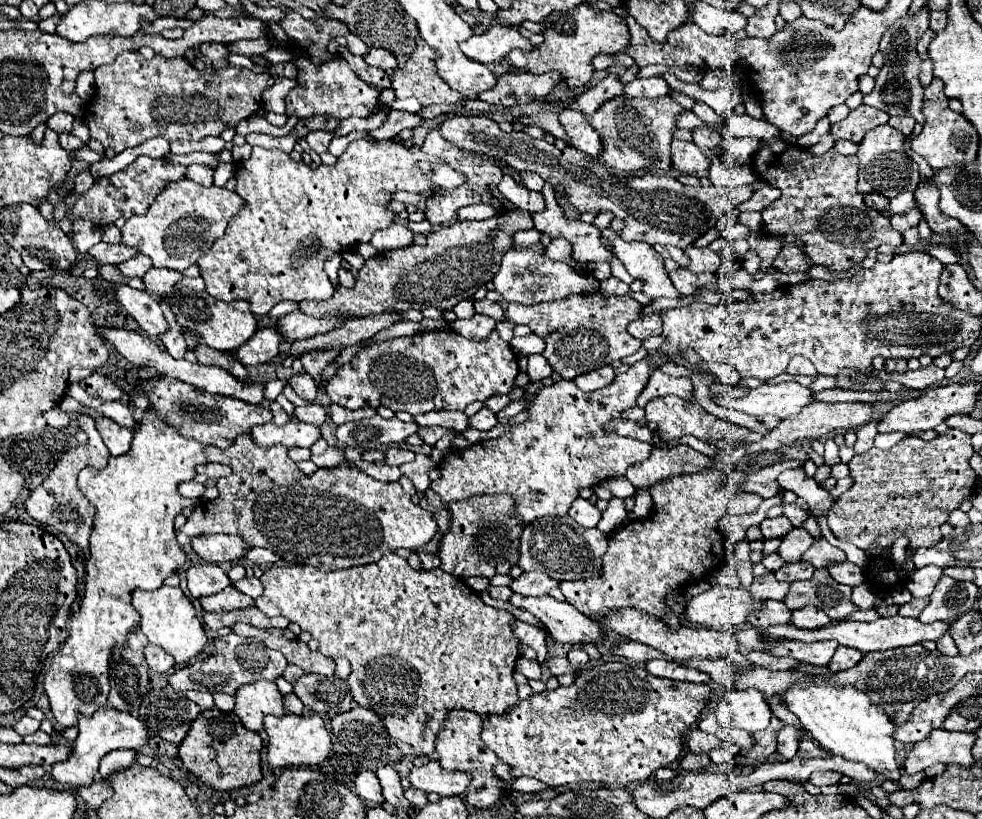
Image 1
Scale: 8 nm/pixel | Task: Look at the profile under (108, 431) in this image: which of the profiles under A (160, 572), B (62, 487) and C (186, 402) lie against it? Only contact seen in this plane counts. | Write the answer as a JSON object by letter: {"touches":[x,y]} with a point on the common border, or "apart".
{"A":{"touches":[128,449]},"B":{"touches":[98,432]},"C":"apart"}

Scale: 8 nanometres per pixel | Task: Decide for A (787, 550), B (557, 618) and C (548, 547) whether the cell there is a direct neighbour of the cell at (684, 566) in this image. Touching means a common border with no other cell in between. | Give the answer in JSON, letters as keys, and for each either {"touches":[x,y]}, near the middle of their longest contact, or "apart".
{"A":"apart","B":{"touches":[580,611]},"C":{"touches":[593,576]}}

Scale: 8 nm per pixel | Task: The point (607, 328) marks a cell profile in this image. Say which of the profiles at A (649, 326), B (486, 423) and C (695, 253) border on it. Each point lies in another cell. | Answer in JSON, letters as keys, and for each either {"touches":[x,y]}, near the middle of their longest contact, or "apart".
{"A":{"touches":[629,332]},"B":"apart","C":"apart"}

